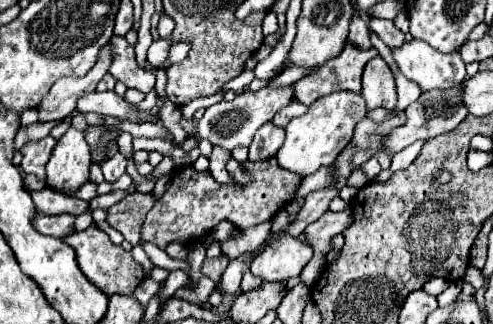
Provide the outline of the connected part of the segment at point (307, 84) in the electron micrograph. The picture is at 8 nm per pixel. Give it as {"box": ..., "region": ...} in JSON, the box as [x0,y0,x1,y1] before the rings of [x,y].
{"box":[291,42,377,106],"region":[[[345,42],[345,50],[341,50],[337,58],[325,62],[323,66],[317,66],[311,74],[291,84],[295,100],[309,106],[317,98],[331,94],[335,90],[361,92],[363,66],[377,54],[377,48],[363,50],[351,42]]]}

